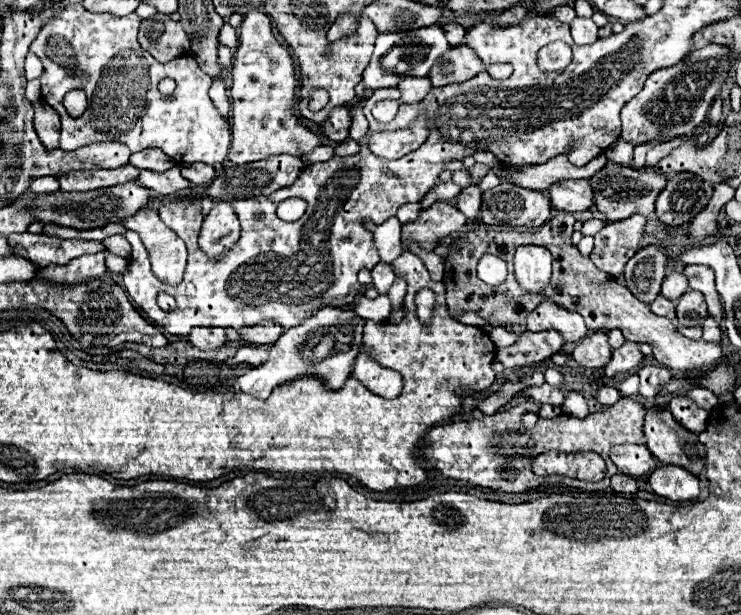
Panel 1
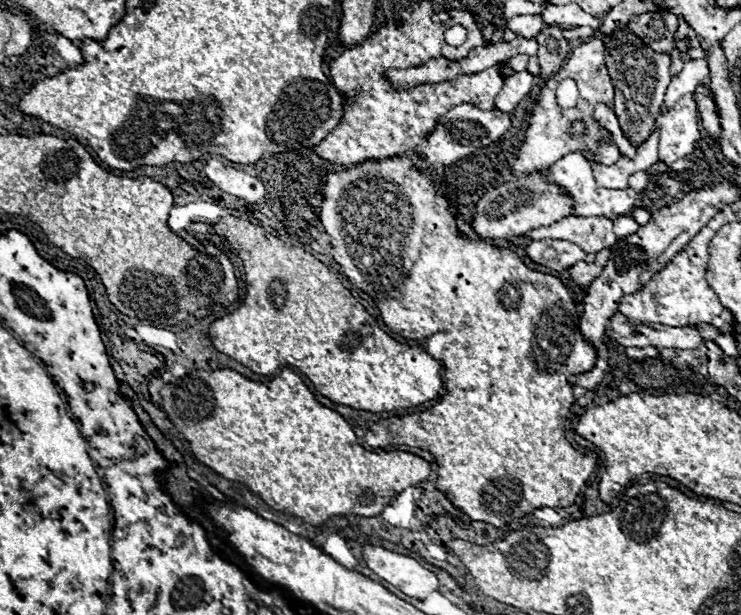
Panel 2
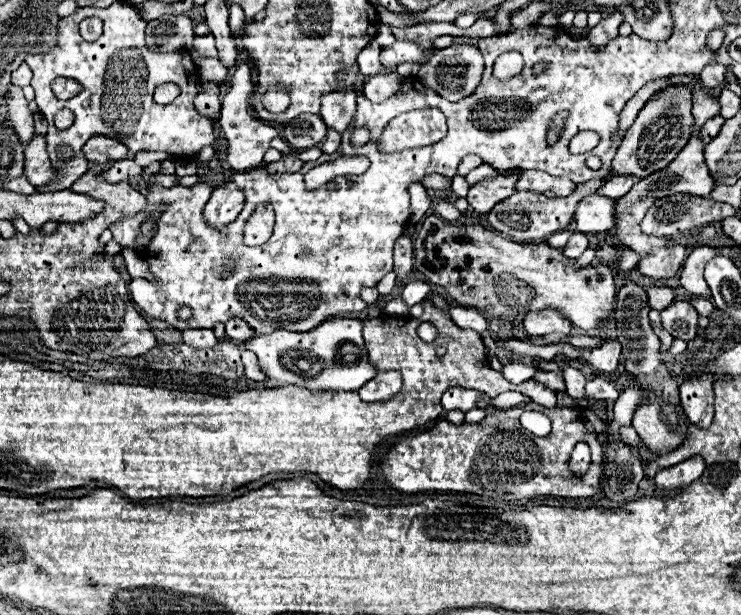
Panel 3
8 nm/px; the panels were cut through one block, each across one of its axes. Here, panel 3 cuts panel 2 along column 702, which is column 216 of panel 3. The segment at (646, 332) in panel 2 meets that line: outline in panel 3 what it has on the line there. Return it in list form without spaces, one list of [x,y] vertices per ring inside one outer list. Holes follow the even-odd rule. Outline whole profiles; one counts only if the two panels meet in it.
[[[206,328],[182,332],[182,338],[184,338],[184,344],[188,344],[192,348],[214,348],[214,344],[218,344],[214,332],[206,330]]]

